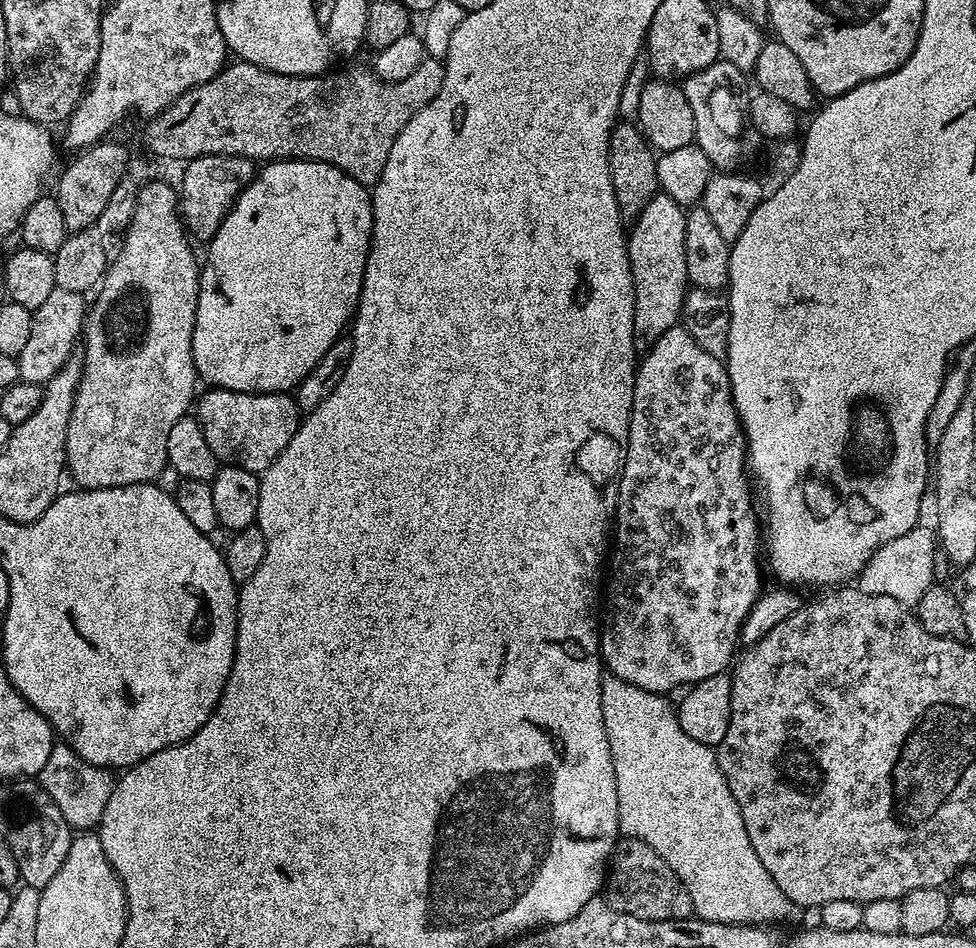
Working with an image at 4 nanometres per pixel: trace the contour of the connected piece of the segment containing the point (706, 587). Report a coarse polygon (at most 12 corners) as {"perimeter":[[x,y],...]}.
{"perimeter":[[725,361],[636,370],[611,675],[723,673],[762,593]]}

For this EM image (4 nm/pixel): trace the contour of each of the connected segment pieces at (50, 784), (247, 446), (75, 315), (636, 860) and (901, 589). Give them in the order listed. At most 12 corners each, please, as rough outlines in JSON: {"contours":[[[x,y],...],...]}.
{"contours":[[[56,742],[38,782],[69,828],[92,830],[110,802],[113,769]],[[283,392],[195,405],[217,461],[263,474],[302,419]],[[57,287],[33,311],[15,357],[43,386],[77,351],[86,323],[79,292]],[[621,837],[604,899],[647,921],[690,916],[689,891],[656,850]],[[913,530],[873,552],[866,594],[909,606],[934,582],[938,544]]]}

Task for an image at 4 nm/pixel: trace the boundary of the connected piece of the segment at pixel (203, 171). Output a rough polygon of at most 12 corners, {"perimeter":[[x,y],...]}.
{"perimeter":[[244,156],[187,161],[178,184],[184,227],[211,241],[254,179]]}

